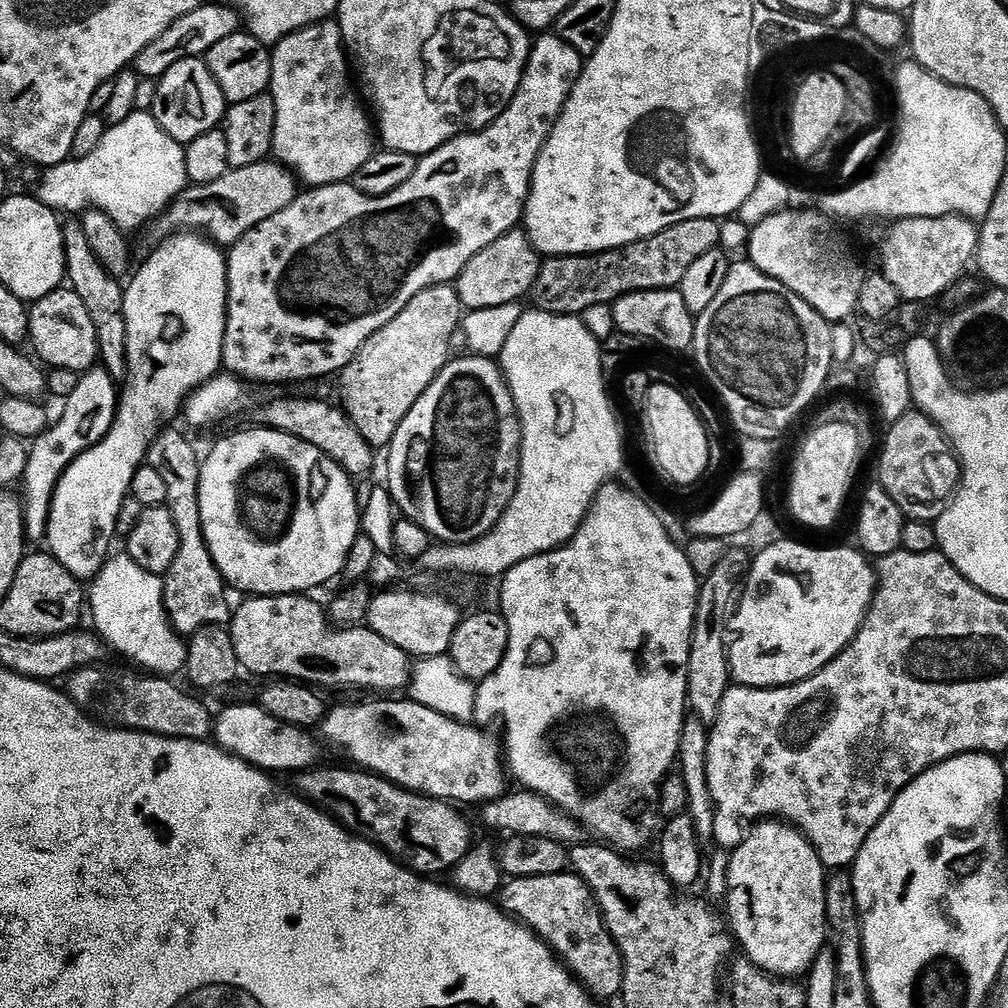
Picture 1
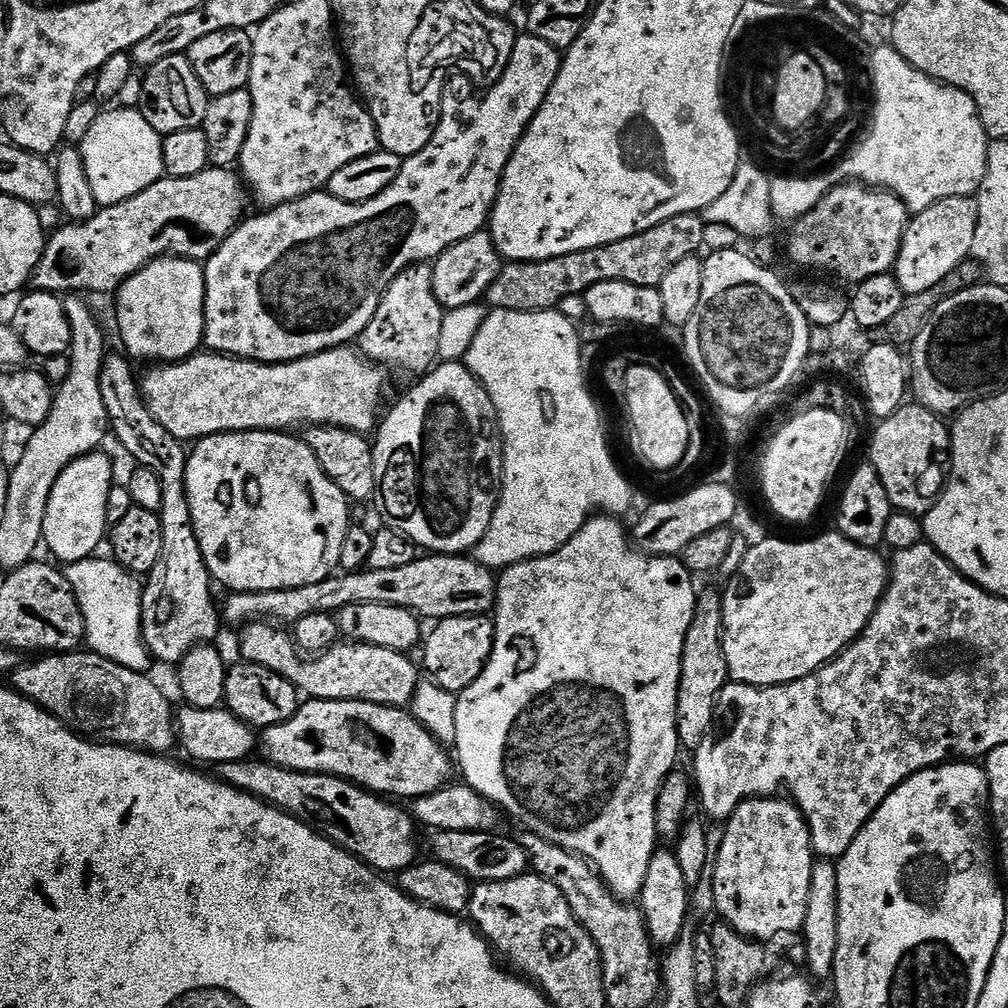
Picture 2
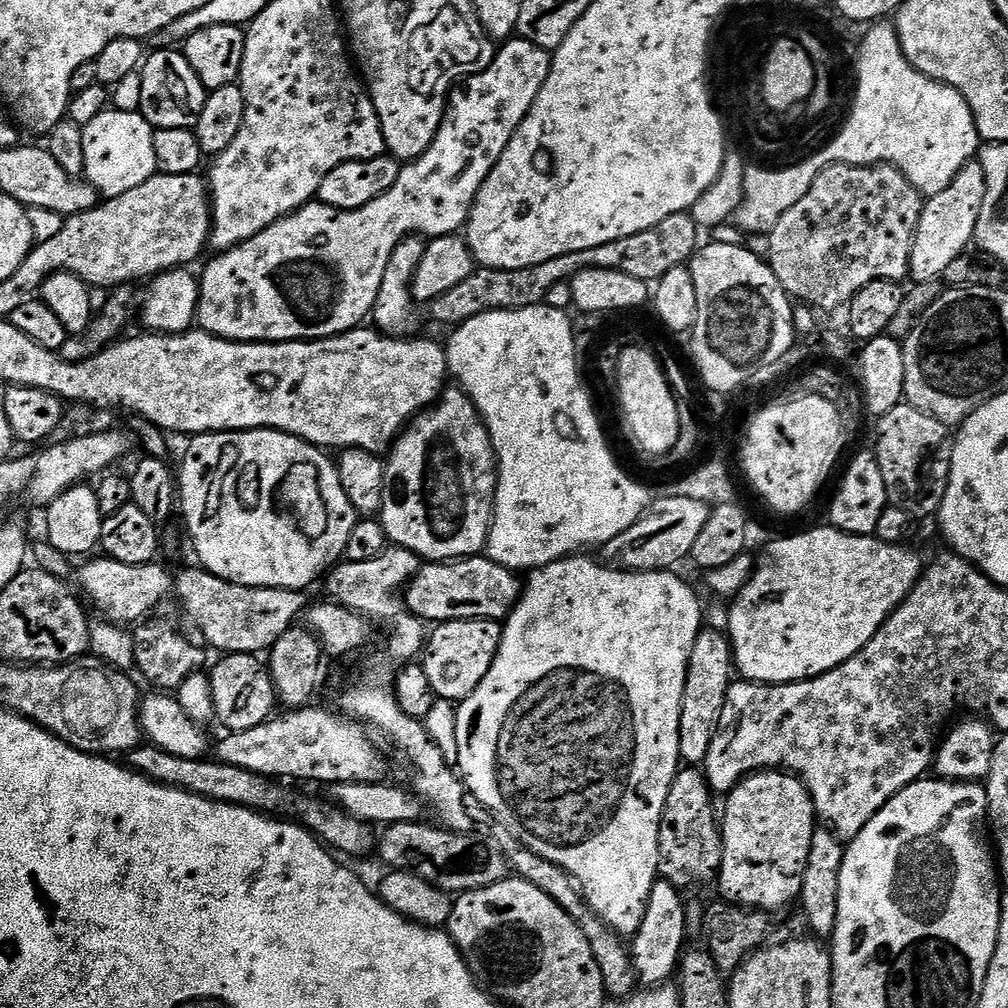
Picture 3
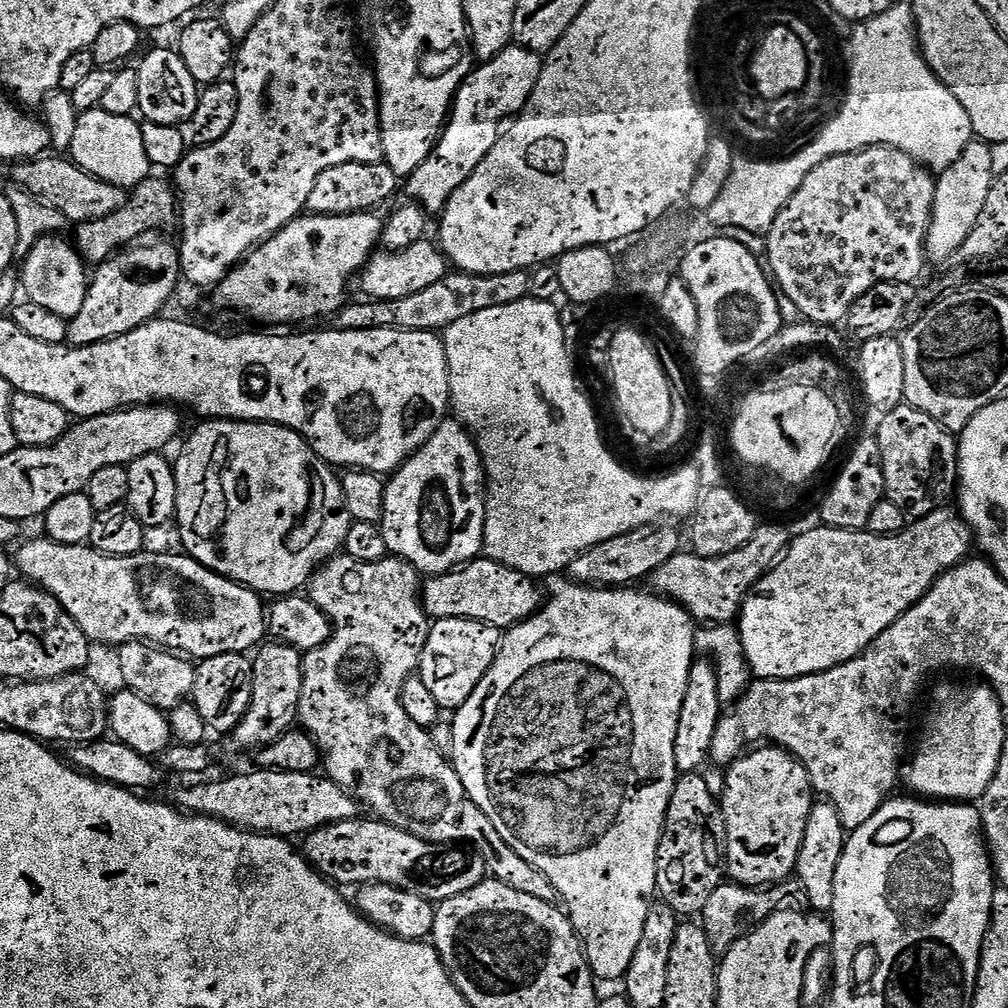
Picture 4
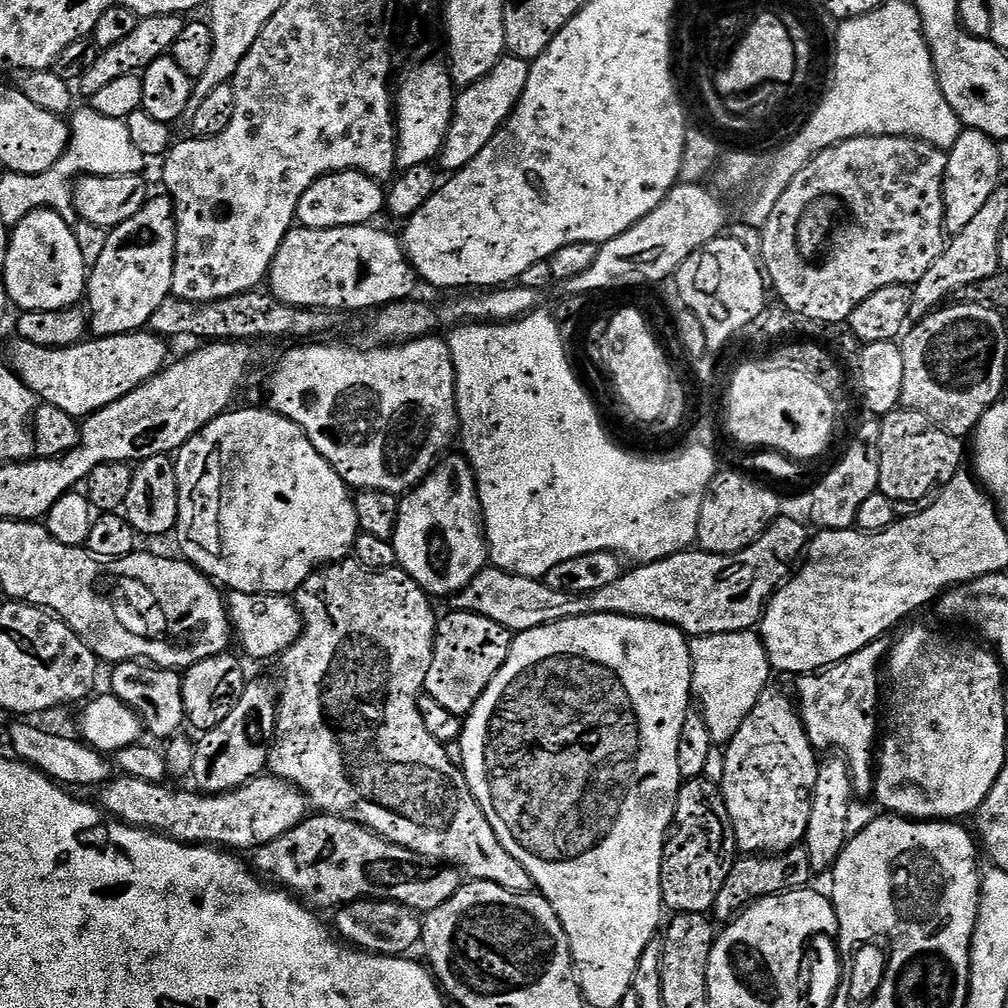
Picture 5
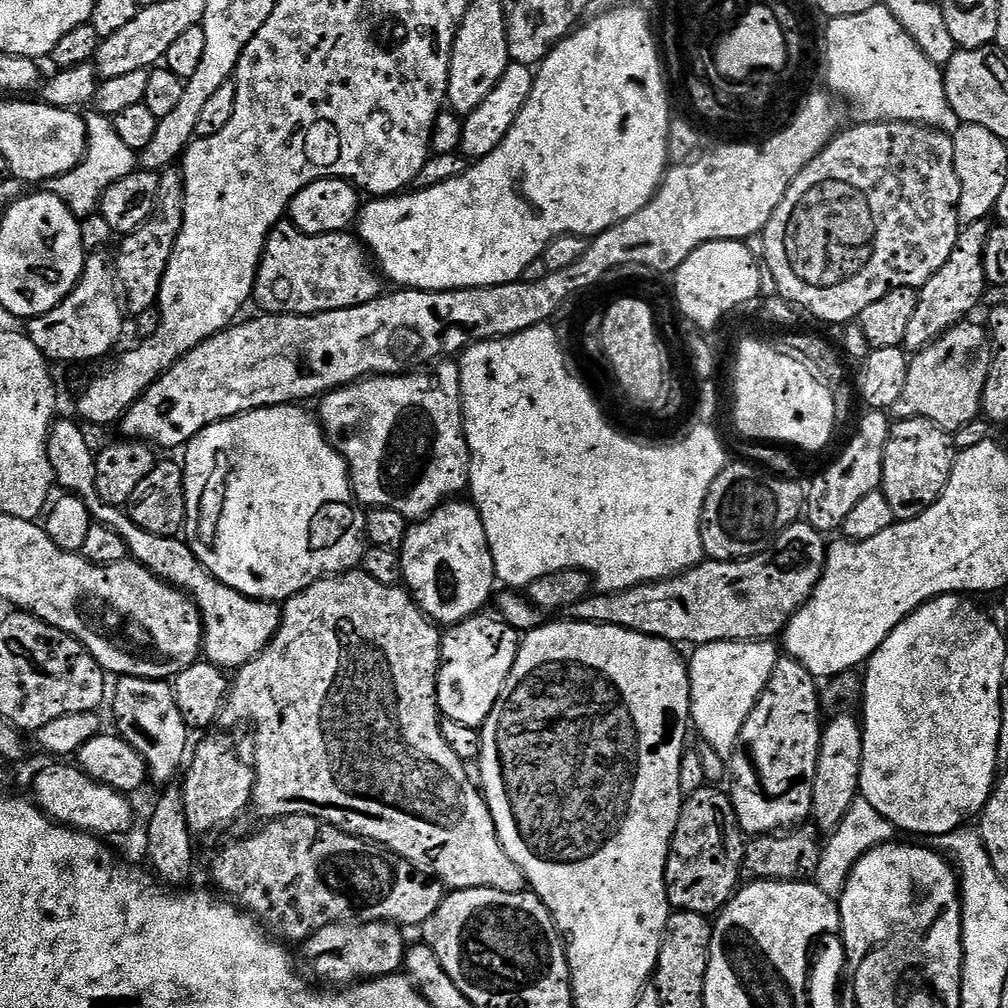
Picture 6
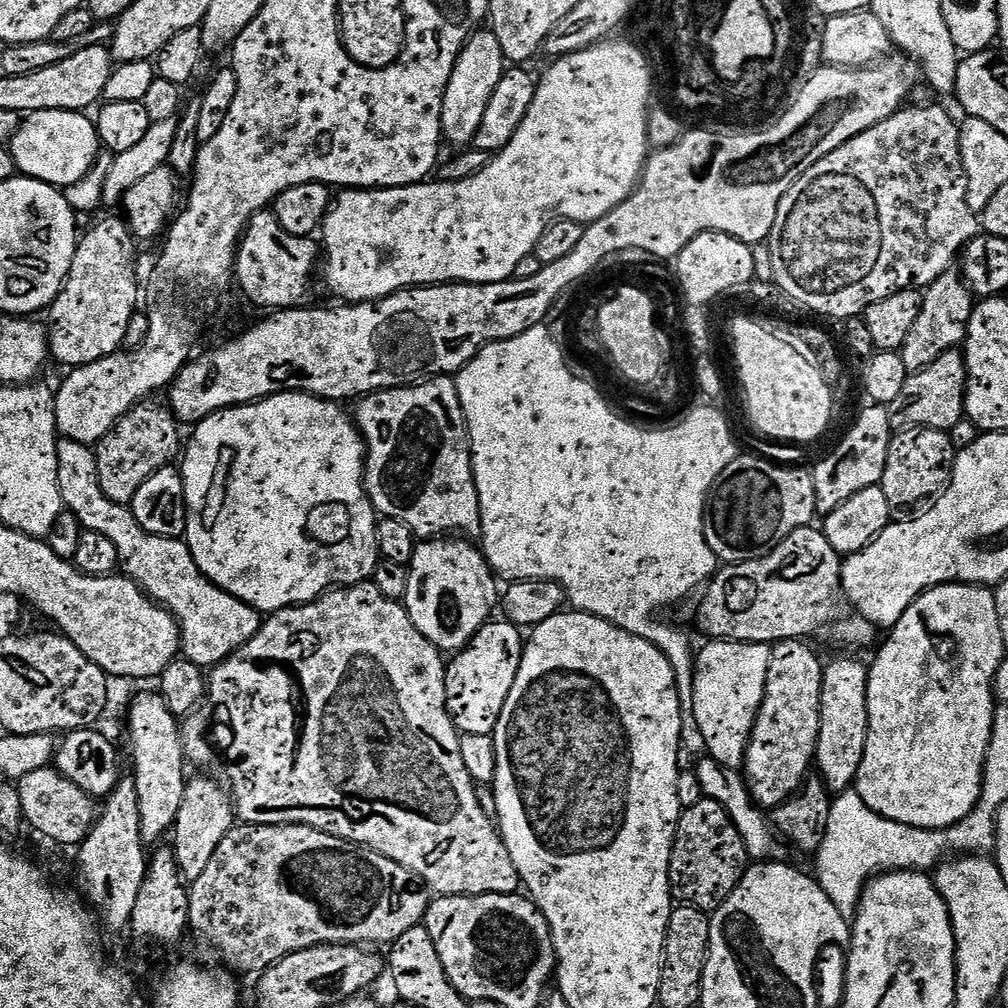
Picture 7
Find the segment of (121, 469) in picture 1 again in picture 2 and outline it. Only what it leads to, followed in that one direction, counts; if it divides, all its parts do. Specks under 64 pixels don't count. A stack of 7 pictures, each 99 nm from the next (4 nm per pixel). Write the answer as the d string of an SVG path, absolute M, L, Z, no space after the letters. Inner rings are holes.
M161 256L138 270L128 281L120 285L115 293L116 328L120 331L123 351L133 361L156 360L161 365L176 364L201 351L204 342L204 311L206 310L206 282L204 264L198 260L187 260L181 256ZM103 451L89 452L66 466L54 482L50 502L46 506L43 547L49 548L61 565L67 566L97 555L96 547L105 543L110 525L106 518L106 498L114 486L112 480L112 460L103 456Z

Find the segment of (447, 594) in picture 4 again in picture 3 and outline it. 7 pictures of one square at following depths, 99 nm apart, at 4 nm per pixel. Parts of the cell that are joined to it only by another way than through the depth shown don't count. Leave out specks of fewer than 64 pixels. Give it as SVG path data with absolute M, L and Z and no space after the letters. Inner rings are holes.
M477 554L463 560L451 562L428 562L421 567L420 572L408 581L406 603L409 612L420 617L425 622L434 620L437 625L451 620L495 620L507 621L516 603L520 601L522 580L511 568L503 568L498 562L489 560L487 555Z

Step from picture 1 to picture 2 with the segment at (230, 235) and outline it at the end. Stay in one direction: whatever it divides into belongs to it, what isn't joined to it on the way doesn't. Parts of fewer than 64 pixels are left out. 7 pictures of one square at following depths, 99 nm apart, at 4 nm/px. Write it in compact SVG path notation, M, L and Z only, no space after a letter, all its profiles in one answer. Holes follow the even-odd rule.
M210 166L202 174L196 174L194 178L178 178L177 176L173 176L159 180L157 184L150 186L144 190L142 194L138 194L126 202L101 207L96 215L92 216L89 220L83 222L68 222L55 229L55 231L47 237L44 253L38 262L36 273L34 273L30 281L31 287L38 292L55 292L57 294L80 294L83 292L109 292L109 294L112 294L119 289L120 285L128 281L134 273L145 268L150 261L159 260L161 256L181 256L187 260L206 262L218 250L218 246L222 246L222 242L226 242L226 238L229 234L245 219L246 211L244 212L244 207L247 206L248 200L250 204L249 189L246 187L243 179L230 168L214 168Z

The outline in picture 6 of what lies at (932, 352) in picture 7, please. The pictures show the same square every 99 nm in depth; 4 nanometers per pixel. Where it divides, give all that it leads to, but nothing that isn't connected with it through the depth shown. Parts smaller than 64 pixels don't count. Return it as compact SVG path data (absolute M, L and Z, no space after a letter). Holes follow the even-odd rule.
M988 220L964 224L960 229L958 242L954 242L954 250L950 258L946 258L942 270L938 270L938 274L934 274L930 282L918 289L914 316L910 319L903 342L903 347L909 353L920 352L926 345L933 344L942 334L946 334L946 330L950 330L955 324L965 323L971 317L968 315L979 306L980 299L984 296L984 288L989 287L984 269L984 251L989 227Z

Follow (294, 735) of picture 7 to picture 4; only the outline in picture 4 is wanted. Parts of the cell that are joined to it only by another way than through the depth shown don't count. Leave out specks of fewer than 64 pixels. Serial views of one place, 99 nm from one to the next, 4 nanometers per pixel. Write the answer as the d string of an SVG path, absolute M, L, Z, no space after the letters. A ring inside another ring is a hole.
M340 554L329 560L327 564L323 565L313 575L310 581L311 588L310 598L325 612L328 619L334 622L334 631L332 639L324 647L317 648L315 652L307 653L304 661L304 692L300 700L298 720L302 725L303 731L315 739L319 751L321 753L328 752L327 779L335 782L340 788L351 792L365 809L370 808L373 811L371 813L375 817L385 820L388 824L398 826L418 838L429 840L432 844L439 844L441 846L473 844L484 855L481 856L483 863L488 865L491 875L495 879L500 880L503 884L510 886L514 890L522 890L522 894L530 894L534 898L542 898L542 902L547 904L556 904L558 900L556 887L546 878L546 874L539 872L533 864L527 864L522 858L518 858L518 854L514 854L514 850L510 850L510 846L506 846L506 842L500 837L498 830L494 830L494 822L490 822L490 818L486 818L483 810L466 794L466 790L458 778L455 767L450 763L449 757L436 747L435 742L432 741L429 729L418 726L418 722L414 722L414 718L410 718L410 714L406 710L404 705L404 687L408 679L420 667L420 659L427 644L430 627L430 617L425 612L422 603L421 573L416 571L413 564L407 564L405 560L399 558L385 558L375 561L373 564L364 564L362 561L356 561L347 555Z

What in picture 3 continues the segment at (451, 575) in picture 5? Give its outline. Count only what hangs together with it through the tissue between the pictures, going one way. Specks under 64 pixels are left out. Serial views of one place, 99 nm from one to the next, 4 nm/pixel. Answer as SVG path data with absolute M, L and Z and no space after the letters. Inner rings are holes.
M453 386L451 388L449 387L431 408L419 413L405 427L404 431L387 453L386 463L384 465L384 505L380 507L378 520L384 527L384 533L387 539L393 545L410 550L424 562L451 562L483 553L488 543L489 535L494 528L494 509L498 504L496 499L496 478L498 475L496 451L492 448L490 434L486 430L484 420L480 417L480 411L474 406L471 398L459 387Z

